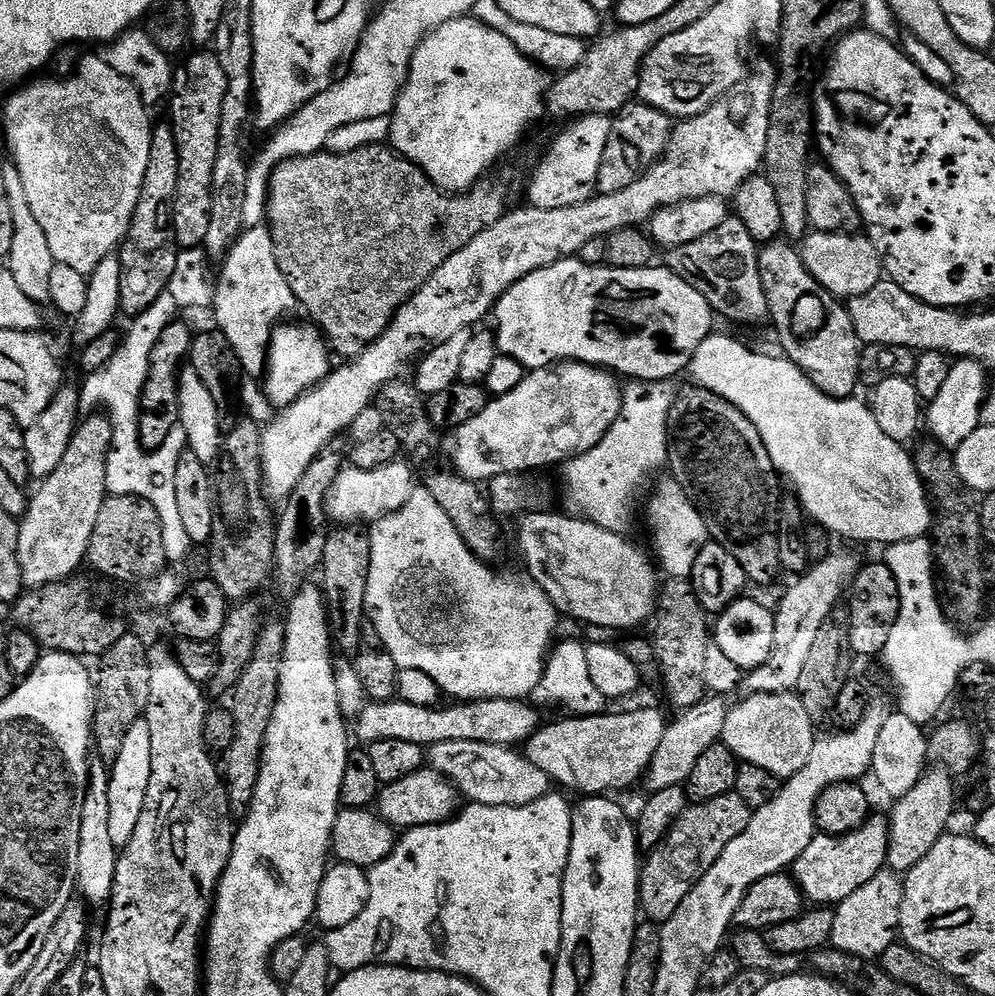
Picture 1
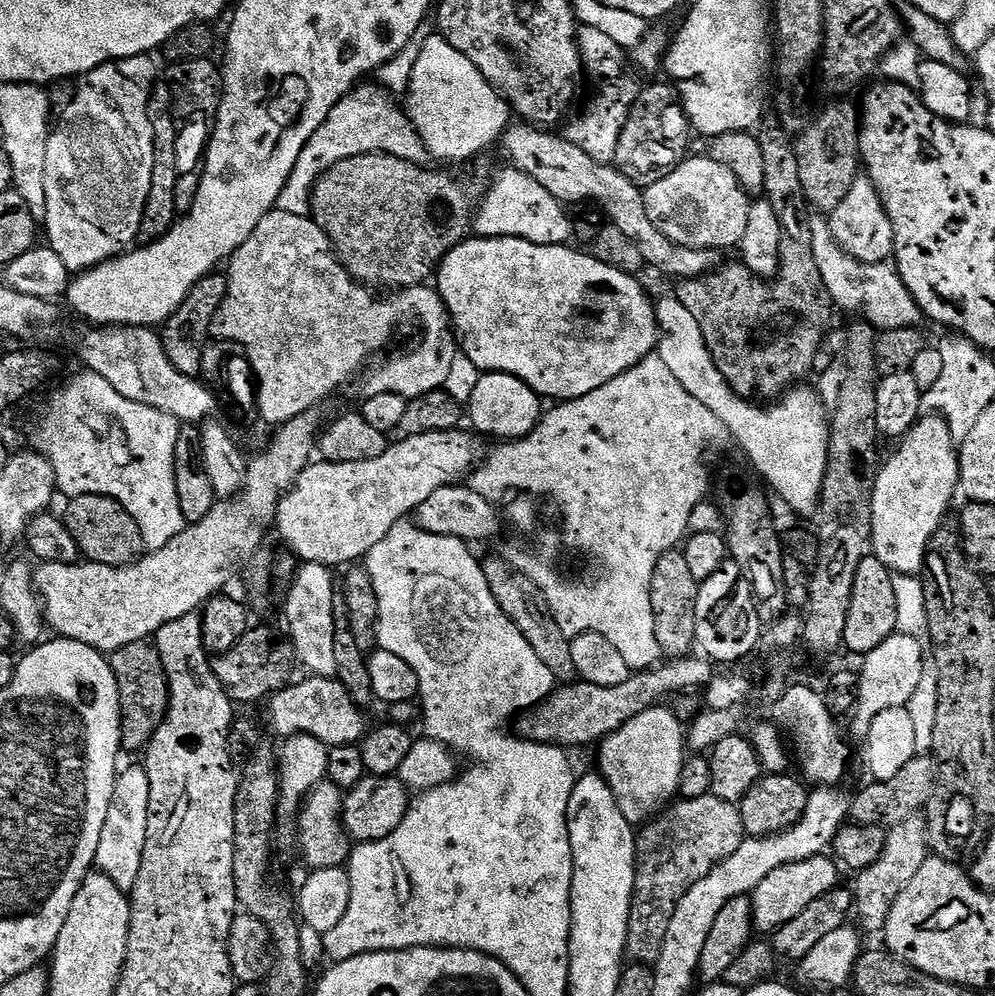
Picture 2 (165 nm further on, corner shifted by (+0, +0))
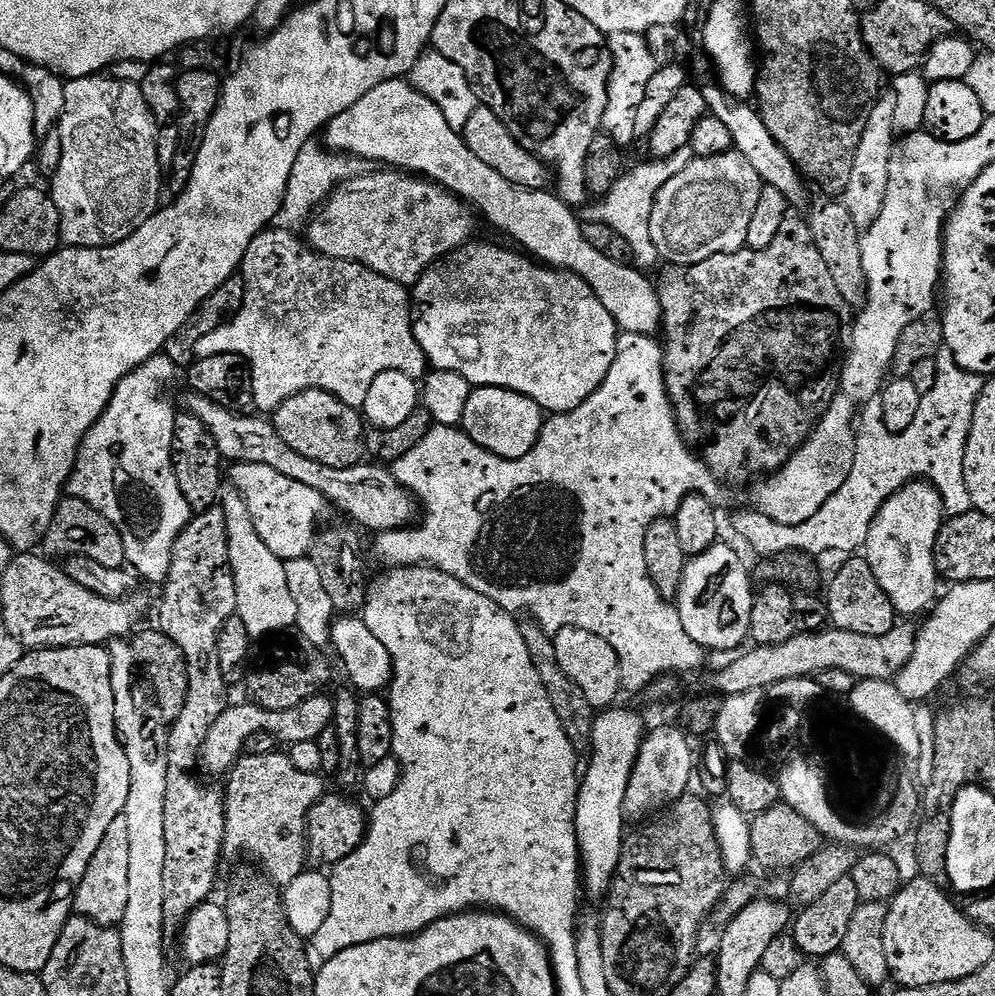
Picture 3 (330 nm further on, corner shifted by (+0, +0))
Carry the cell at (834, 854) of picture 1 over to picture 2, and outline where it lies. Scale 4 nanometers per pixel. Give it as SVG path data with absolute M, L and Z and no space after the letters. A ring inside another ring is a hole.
M821 854L811 856L802 862L790 862L786 866L778 866L762 882L758 882L756 891L751 893L752 923L755 931L760 934L771 934L777 932L790 918L798 918L810 902L825 896L833 888L841 883L841 869L831 855ZM765 932L765 933L764 933Z

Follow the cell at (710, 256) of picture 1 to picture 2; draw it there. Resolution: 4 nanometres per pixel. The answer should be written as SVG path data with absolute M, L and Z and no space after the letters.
M516 122L505 128L502 145L504 144L504 152L508 155L507 163L511 167L517 168L522 174L528 174L530 178L534 178L534 182L538 182L543 189L548 190L550 194L554 194L554 198L558 198L561 204L565 206L573 206L572 204L584 206L589 203L587 200L593 200L591 203L598 206L599 211L614 226L618 226L618 230L622 230L622 234L626 234L626 238L630 238L630 242L634 242L634 246L638 246L638 251L642 254L644 263L649 269L657 268L662 275L676 276L675 279L681 281L689 280L695 276L704 276L719 265L716 263L719 262L721 253L715 248L694 250L670 242L670 238L666 238L666 234L662 234L662 230L658 230L654 226L654 222L650 222L650 214L646 214L644 189L632 182L626 174L620 172L612 164L594 162L594 158L590 158L590 154L586 154L586 150L574 146L574 142L565 140L563 135L560 134L551 136L548 132L551 131L541 130L539 127L527 122Z

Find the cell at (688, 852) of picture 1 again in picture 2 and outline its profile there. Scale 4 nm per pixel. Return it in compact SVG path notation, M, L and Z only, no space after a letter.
M711 794L689 800L677 799L637 835L636 877L626 949L629 961L656 965L662 946L666 946L666 930L670 930L670 918L674 918L678 902L682 902L685 894L702 882L702 878L726 862L745 838L739 807Z

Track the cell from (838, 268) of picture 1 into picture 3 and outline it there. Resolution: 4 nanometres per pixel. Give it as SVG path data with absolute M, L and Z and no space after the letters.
M884 94L872 105L872 113L866 122L866 130L862 130L862 142L858 142L858 154L854 158L854 171L850 174L850 182L846 186L842 202L846 210L850 210L850 218L862 230L868 228L882 214L882 206L886 202L886 192L890 186L890 158L896 146L898 134L894 130L894 102L891 95Z

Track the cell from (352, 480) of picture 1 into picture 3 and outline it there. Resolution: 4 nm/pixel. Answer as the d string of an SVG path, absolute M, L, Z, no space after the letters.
M233 463L231 468L231 487L244 495L246 506L250 506L250 518L254 518L258 534L262 534L262 542L270 546L279 560L308 556L322 526L331 521L328 519L334 508L327 497L318 494L318 490L312 490L310 486L304 486L302 482L294 482L294 478L286 478L286 474L278 474L278 470L271 466Z

